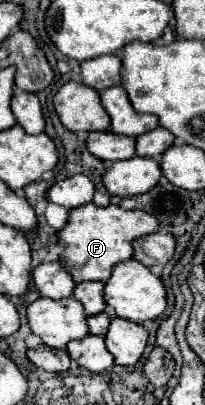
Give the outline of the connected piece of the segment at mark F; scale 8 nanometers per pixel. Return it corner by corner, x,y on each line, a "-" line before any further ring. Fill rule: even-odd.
86,203
78,209
70,211
68,225
58,231
58,239
66,243
66,251
62,259
70,269
76,283
82,281
101,281
106,283
112,275
112,267
116,263
128,261
134,257
134,239
160,231
160,221
152,213
142,209
126,211
118,205
96,207
94,203

